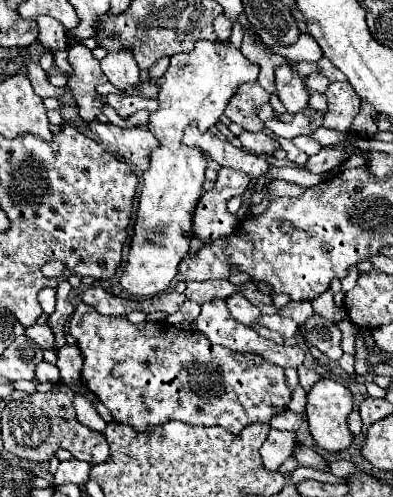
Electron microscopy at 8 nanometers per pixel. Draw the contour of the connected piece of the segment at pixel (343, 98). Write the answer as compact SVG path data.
M349 81L329 83L329 87L325 91L325 97L327 97L329 111L325 113L323 127L339 131L339 133L347 133L355 115L361 111L359 97L351 89Z

